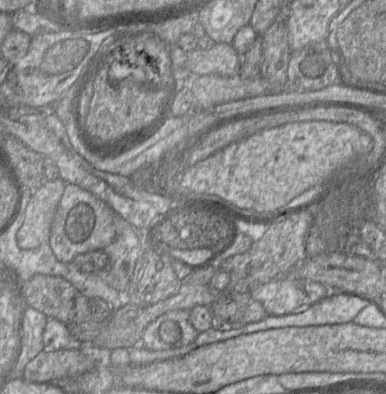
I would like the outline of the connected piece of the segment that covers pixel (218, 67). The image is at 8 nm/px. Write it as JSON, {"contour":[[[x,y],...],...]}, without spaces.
{"contour":[[[216,43],[209,50],[195,49],[187,52],[185,63],[185,77],[199,77],[202,75],[239,75],[241,56],[232,44]]]}

